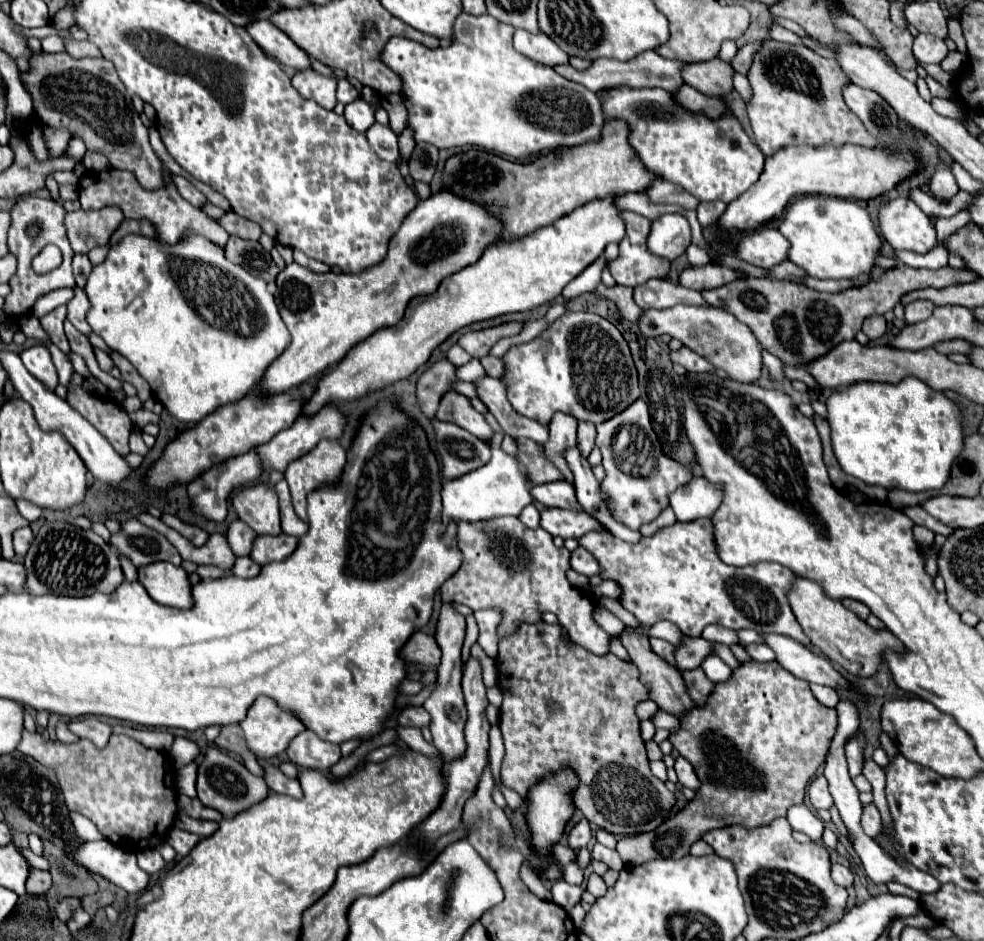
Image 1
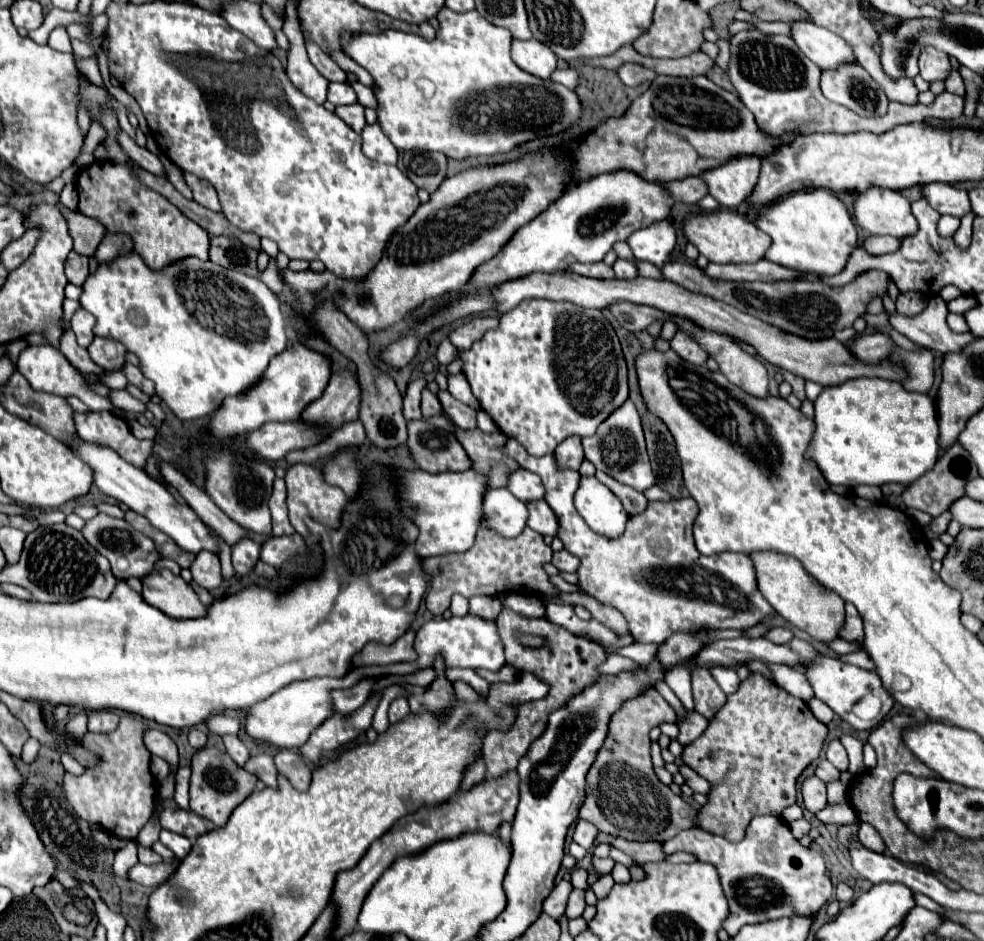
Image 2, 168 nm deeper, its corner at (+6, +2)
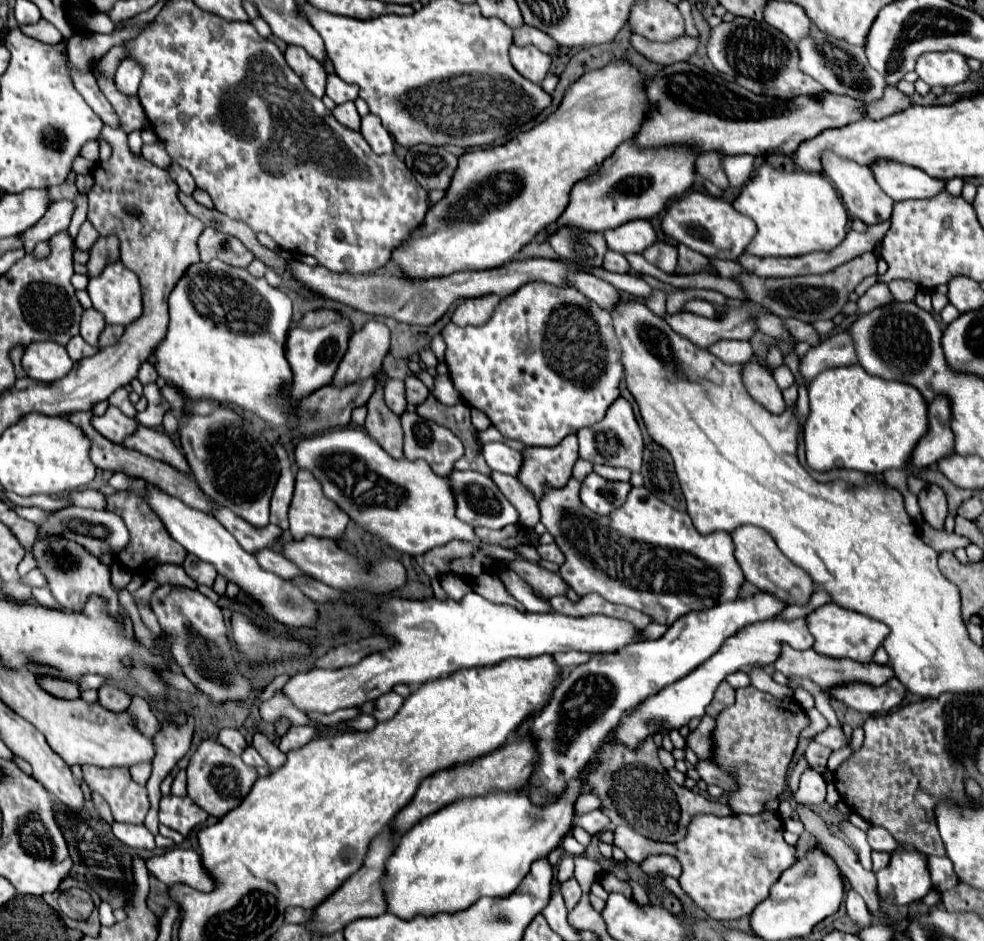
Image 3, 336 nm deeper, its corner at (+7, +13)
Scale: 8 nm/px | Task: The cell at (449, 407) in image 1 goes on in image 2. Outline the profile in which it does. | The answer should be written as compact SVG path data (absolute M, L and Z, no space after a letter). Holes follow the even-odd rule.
M424 388L424 392L422 392L422 404L420 404L420 408L422 408L422 416L424 418L436 416L436 414L442 412L442 406L440 406L436 394L432 394L428 388Z

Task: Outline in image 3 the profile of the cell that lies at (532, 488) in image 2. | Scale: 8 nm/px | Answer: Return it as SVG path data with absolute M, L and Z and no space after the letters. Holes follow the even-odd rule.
M485 443L483 457L493 471L505 475L519 475L519 469L523 467L523 455L505 443Z

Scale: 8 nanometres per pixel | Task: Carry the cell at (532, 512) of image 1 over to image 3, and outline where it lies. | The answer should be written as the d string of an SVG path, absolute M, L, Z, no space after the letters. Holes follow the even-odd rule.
M453 471L449 475L449 479L451 479L451 487L455 487L459 519L469 523L471 527L503 529L505 525L511 525L511 523L519 521L519 513L507 501L507 497L499 491L499 487L491 481L491 477L485 477L485 475L475 473L475 471Z

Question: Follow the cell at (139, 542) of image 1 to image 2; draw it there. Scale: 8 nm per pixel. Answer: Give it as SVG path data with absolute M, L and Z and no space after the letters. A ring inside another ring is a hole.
M96 514L94 518L86 520L86 524L80 532L88 540L88 544L92 544L92 548L96 548L104 558L108 558L112 572L118 580L140 578L140 576L148 574L152 570L152 566L160 560L152 540L146 538L142 532L134 530L126 520L118 520L108 514Z

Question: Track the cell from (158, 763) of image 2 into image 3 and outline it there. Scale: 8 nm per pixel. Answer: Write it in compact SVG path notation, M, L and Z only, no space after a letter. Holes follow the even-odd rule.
M145 761L145 763L137 763L137 765L131 767L131 775L133 775L135 781L139 781L139 783L147 783L147 779L149 779L149 775L151 775L151 769L153 769L153 765L151 765L149 761Z

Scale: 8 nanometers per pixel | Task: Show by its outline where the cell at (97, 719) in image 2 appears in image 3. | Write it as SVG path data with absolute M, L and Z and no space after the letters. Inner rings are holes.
M103 685L99 689L99 705L113 711L113 713L121 713L127 709L127 705L131 703L131 695L125 689L119 689L117 685Z

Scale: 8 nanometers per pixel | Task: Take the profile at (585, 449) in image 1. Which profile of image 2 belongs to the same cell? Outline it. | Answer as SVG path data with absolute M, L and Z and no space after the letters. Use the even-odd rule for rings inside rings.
M570 436L568 440L564 440L556 450L554 450L554 458L558 468L570 468L570 470L578 470L582 460L584 460L584 452L582 452L582 444L580 438Z

